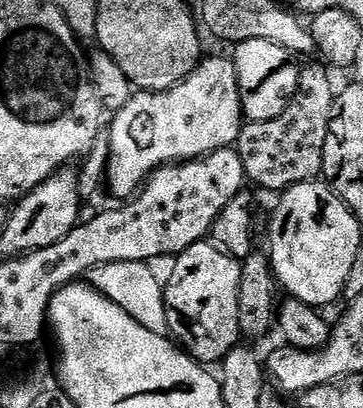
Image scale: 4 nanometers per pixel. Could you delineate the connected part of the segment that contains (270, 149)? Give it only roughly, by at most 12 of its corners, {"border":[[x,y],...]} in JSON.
{"border":[[300,69],[276,120],[244,123],[246,179],[282,192],[323,169],[335,87]]}

